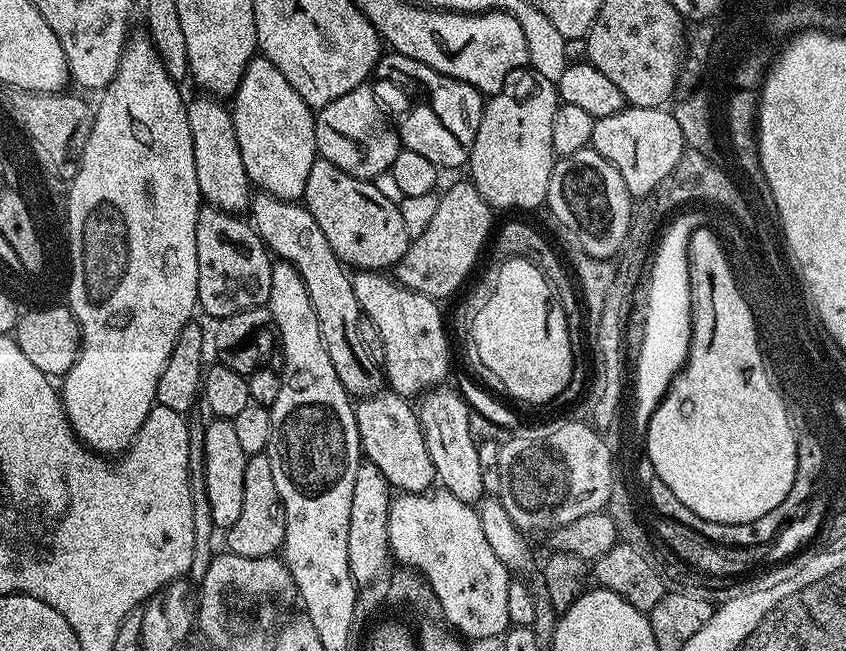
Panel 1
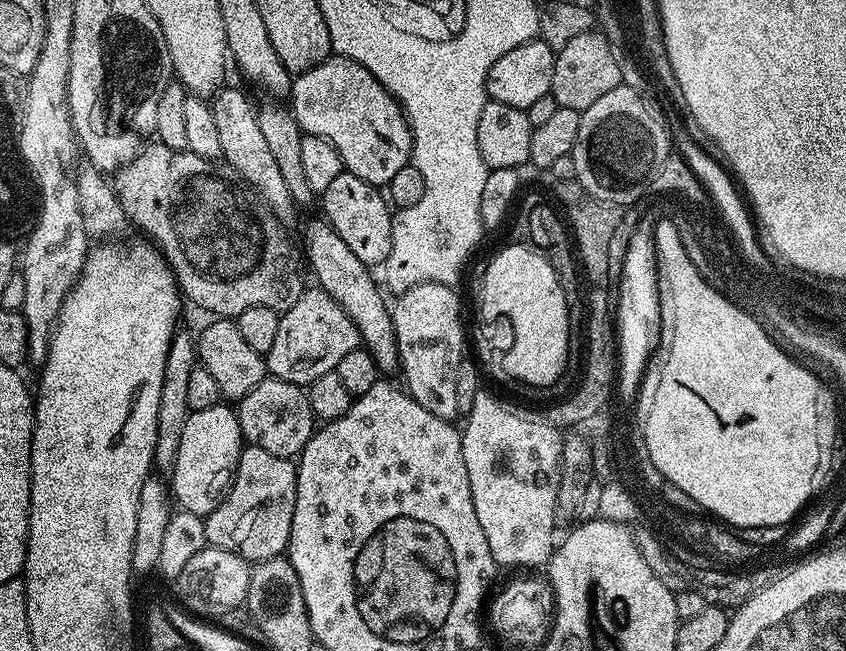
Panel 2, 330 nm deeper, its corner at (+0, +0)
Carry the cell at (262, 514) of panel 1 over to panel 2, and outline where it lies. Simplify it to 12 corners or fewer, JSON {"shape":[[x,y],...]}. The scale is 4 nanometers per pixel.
{"shape":[[248,444],[203,517],[213,548],[284,556],[296,464]]}

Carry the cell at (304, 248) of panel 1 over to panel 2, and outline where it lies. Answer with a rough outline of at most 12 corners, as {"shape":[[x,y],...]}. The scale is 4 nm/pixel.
{"shape":[[240,88],[210,103],[223,163],[282,222],[297,207]]}

